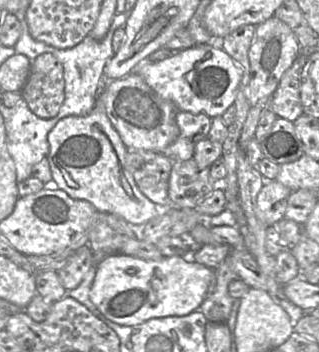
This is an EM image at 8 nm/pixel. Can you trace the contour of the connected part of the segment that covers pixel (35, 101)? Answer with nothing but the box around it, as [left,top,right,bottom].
[20,53,65,119]

